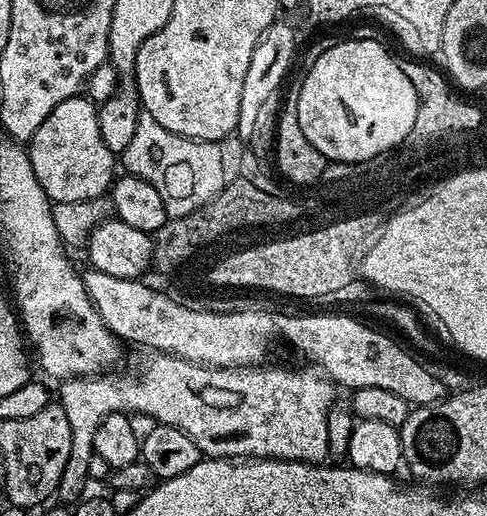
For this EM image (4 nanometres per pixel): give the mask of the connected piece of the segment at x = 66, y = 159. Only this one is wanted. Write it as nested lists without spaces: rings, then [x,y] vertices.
[[[86,96],[69,98],[55,108],[30,139],[28,153],[40,188],[54,204],[103,197],[116,178],[116,155],[104,144],[104,136],[100,136],[98,106]]]

